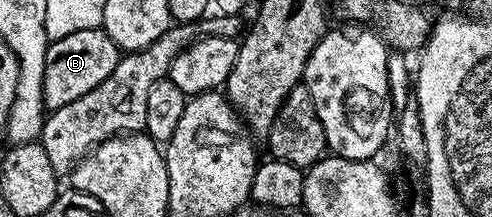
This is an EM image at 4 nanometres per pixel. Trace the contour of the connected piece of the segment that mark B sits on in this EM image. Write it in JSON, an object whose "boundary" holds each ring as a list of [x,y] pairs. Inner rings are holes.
{"boundary":[[[101,27],[79,29],[79,33],[70,33],[62,40],[50,42],[43,69],[43,101],[46,108],[49,111],[63,109],[63,105],[71,105],[71,101],[83,97],[83,93],[91,93],[95,85],[111,77],[111,69],[115,69],[121,56],[118,45]]]}

